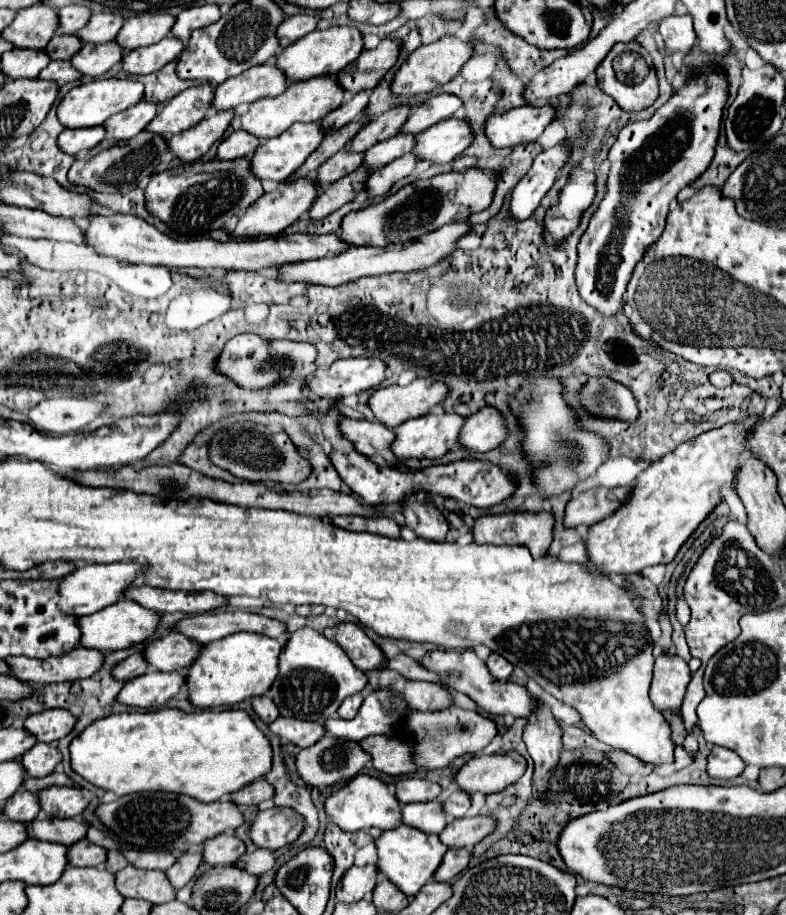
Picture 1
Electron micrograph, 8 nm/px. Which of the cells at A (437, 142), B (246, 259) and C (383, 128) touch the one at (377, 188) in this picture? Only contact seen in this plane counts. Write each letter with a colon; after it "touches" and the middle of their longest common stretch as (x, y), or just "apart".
A: touches (415, 156)
B: apart
C: apart

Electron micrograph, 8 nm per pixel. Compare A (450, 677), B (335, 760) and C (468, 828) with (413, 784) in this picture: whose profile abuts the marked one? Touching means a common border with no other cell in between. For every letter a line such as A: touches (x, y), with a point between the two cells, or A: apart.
A: apart
B: apart
C: apart

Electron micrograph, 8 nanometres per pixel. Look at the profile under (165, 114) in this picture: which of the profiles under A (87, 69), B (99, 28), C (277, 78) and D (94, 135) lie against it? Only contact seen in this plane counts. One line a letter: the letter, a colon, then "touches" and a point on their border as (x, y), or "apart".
A: apart
B: apart
C: touches (212, 97)
D: apart

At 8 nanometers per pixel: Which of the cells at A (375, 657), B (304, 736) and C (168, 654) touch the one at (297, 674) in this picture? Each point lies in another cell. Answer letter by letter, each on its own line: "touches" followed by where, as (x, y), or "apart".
A: touches (344, 653)
B: touches (301, 719)
C: apart

